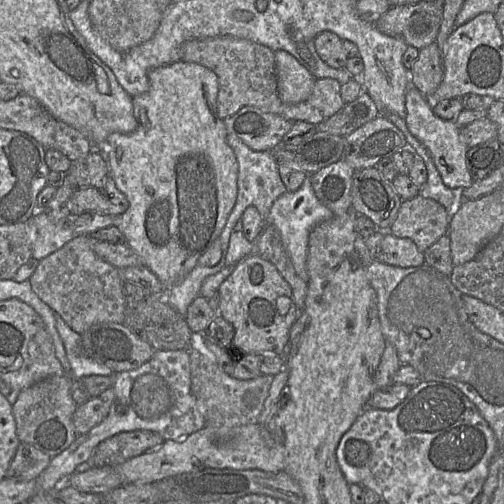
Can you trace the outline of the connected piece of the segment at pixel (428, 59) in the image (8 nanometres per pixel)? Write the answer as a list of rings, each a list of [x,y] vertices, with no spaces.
[[[436,42],[419,51],[419,56],[410,70],[410,83],[423,95],[431,96],[444,76],[442,58]]]

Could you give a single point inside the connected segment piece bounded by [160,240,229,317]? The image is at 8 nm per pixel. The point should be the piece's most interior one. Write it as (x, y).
(182, 294)

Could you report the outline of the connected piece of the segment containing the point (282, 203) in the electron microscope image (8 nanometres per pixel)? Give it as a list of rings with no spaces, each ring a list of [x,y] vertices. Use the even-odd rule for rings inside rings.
[[[308,174],[298,190],[287,191],[274,201],[268,217],[265,218],[266,223],[272,223],[279,229],[283,245],[290,256],[296,273],[306,282],[309,279],[306,261],[310,232],[316,225],[334,216],[333,212],[316,196],[311,183],[311,175]]]

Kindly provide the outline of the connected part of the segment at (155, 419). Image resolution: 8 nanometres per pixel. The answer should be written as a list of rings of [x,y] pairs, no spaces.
[[[189,350],[156,351],[151,359],[140,367],[113,375],[114,400],[105,419],[85,434],[78,435],[63,451],[50,459],[48,466],[36,479],[36,491],[53,491],[65,483],[83,462],[89,462],[93,450],[104,440],[121,432],[147,430],[158,433],[165,441],[179,441],[206,426],[201,407],[191,392]]]

